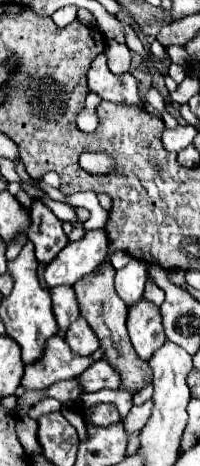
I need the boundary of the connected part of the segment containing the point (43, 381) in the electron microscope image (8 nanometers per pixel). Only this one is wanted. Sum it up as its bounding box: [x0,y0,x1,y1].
[21,336,95,390]

